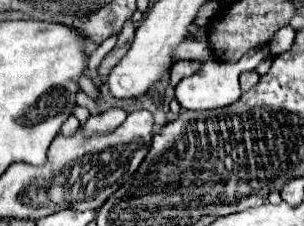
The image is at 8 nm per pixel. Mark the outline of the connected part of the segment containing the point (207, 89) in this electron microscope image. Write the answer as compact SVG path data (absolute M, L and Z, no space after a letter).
M267 46L255 48L251 52L247 52L237 64L225 64L225 62L217 62L217 60L209 60L205 62L199 72L195 72L189 78L183 78L177 88L175 88L175 96L179 100L179 104L187 110L215 110L215 108L223 108L233 104L239 96L241 96L241 88L239 88L239 74L243 70L255 70L263 60L267 60L271 56Z

